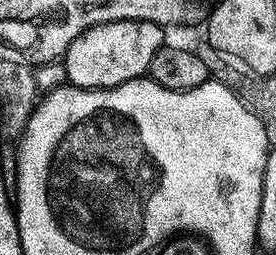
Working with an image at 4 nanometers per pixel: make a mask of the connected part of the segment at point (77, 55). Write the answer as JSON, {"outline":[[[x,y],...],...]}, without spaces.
{"outline":[[[117,21],[105,22],[104,25],[93,26],[85,30],[71,45],[65,55],[67,62],[66,83],[73,88],[116,88],[130,80],[146,77],[151,70],[153,54],[164,47],[165,28],[147,21]]]}

